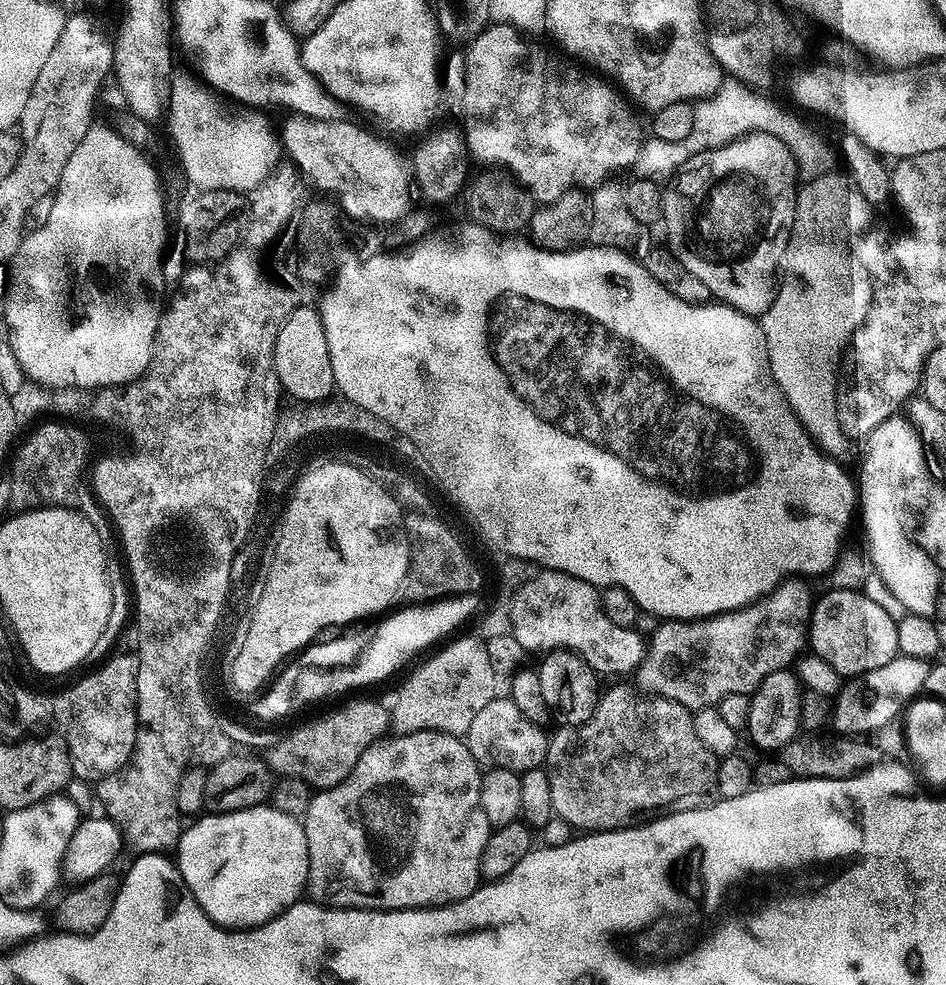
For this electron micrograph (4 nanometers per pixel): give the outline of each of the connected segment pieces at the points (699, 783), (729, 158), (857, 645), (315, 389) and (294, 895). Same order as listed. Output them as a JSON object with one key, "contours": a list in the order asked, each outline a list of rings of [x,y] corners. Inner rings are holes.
{"contours":[[[[616,682],[613,688],[605,687],[600,693],[600,700],[594,706],[594,714],[590,714],[590,718],[586,722],[579,724],[569,724],[567,726],[557,727],[557,732],[554,731],[548,737],[548,759],[546,761],[546,771],[548,777],[550,778],[550,802],[552,803],[552,811],[557,816],[561,816],[566,822],[570,822],[570,826],[573,830],[579,830],[584,834],[591,834],[593,832],[613,832],[619,828],[631,828],[641,819],[640,816],[643,812],[649,812],[647,815],[649,817],[655,818],[658,816],[669,816],[671,812],[685,812],[686,810],[698,810],[699,808],[706,807],[707,804],[716,803],[718,797],[720,796],[720,791],[718,790],[718,766],[720,765],[719,759],[710,750],[706,750],[706,745],[698,739],[698,734],[694,734],[694,722],[692,717],[694,715],[693,709],[682,706],[677,700],[671,700],[670,698],[662,698],[661,696],[654,696],[651,694],[645,694],[639,687],[631,686],[632,688],[627,688],[626,685],[620,684],[624,682]]],[[[751,132],[750,134],[739,136],[736,140],[730,141],[726,146],[707,148],[705,152],[694,154],[694,158],[687,160],[662,188],[664,194],[662,228],[668,231],[666,247],[674,254],[674,258],[678,258],[678,262],[682,262],[682,266],[686,266],[686,270],[690,270],[690,274],[695,274],[705,284],[706,290],[710,290],[713,297],[719,303],[728,304],[732,308],[738,309],[739,312],[745,312],[746,315],[753,318],[763,317],[764,312],[770,310],[770,306],[776,297],[778,273],[781,271],[782,261],[785,259],[788,251],[788,239],[792,233],[794,218],[796,217],[796,194],[798,191],[798,183],[796,184],[796,180],[798,181],[796,158],[786,146],[786,142],[774,138],[774,134]]],[[[832,588],[812,605],[807,622],[806,644],[811,655],[830,662],[841,678],[860,676],[878,666],[886,666],[900,651],[897,621],[881,606],[851,588]],[[812,647],[812,648],[811,648]]],[[[315,307],[295,308],[290,318],[282,322],[282,330],[278,330],[274,346],[274,364],[284,392],[293,401],[327,401],[333,395],[336,378],[331,362],[328,331]]],[[[261,806],[237,812],[204,814],[189,824],[192,825],[181,831],[180,843],[174,849],[176,867],[204,913],[220,927],[229,930],[257,928],[285,912],[305,895],[308,843],[303,823],[297,817],[282,814],[282,810],[271,806]]]]}

